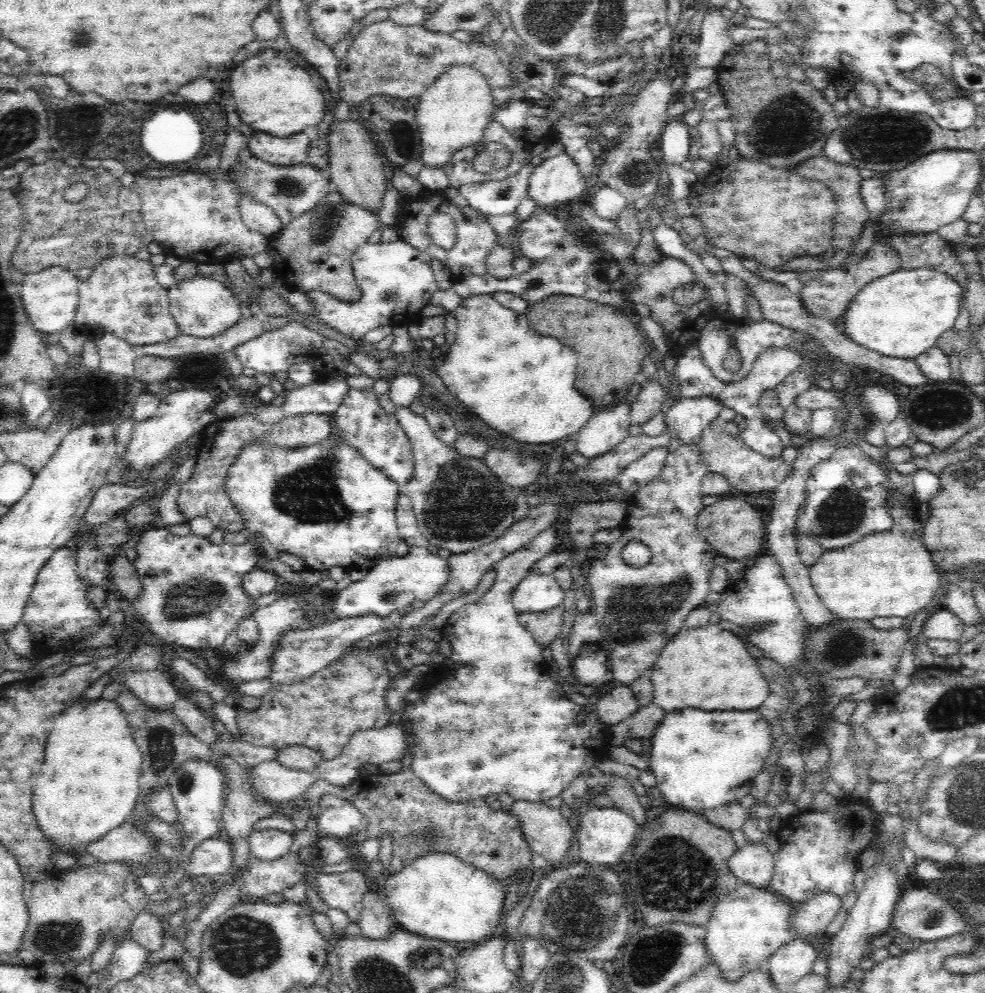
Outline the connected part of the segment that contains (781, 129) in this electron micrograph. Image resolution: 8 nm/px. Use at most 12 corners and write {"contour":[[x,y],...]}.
{"contour":[[762,39],[715,70],[742,159],[789,170],[839,127]]}

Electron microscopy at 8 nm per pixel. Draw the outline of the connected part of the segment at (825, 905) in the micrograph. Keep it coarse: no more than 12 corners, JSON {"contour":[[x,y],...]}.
{"contour":[[822,892],[794,907],[791,928],[802,938],[822,932],[843,897]]}

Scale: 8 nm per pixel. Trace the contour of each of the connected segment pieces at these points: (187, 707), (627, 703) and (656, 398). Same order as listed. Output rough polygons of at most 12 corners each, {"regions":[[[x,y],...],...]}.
{"regions":[[[180,697],[175,716],[205,746],[218,741],[214,724],[193,700]],[[616,685],[594,707],[612,727],[640,708],[628,685]],[[642,379],[631,402],[631,424],[660,412],[666,393],[657,380]]]}

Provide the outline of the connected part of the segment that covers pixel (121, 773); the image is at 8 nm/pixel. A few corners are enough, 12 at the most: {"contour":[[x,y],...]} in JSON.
{"contour":[[114,700],[55,721],[34,817],[58,852],[129,822],[143,755]]}

